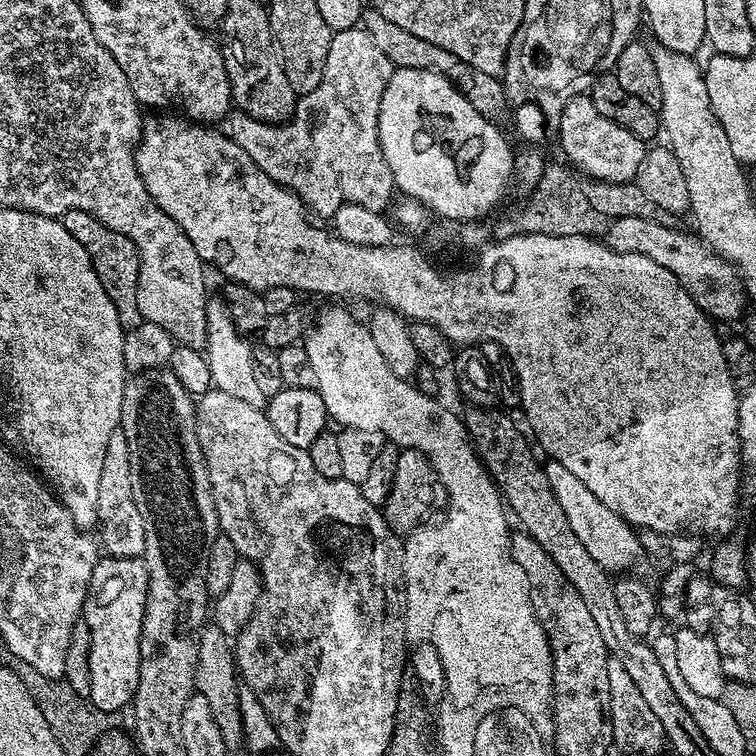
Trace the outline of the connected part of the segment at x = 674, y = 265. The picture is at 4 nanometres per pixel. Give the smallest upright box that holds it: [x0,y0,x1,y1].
[606,218,746,321]

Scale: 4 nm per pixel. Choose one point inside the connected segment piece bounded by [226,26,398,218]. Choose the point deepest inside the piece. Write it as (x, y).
(328, 153)

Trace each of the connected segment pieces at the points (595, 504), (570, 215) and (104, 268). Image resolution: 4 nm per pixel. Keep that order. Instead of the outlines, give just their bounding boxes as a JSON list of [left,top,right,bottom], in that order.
[[544,459,650,574],[492,163,604,240],[62,210,144,330]]

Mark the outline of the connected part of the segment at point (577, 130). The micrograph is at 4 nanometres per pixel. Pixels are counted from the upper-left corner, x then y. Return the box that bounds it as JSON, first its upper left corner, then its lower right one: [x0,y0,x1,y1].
[560,95,646,182]

